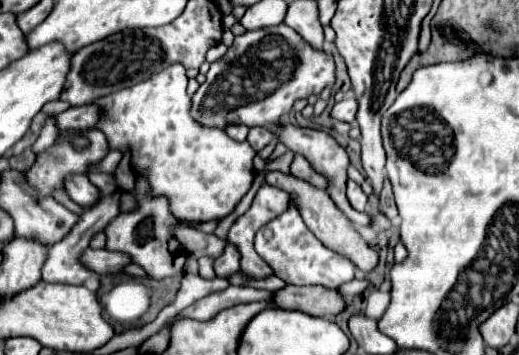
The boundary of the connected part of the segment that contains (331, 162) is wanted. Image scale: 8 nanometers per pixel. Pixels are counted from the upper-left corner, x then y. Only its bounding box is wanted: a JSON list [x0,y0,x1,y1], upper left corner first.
[271,124,371,226]

